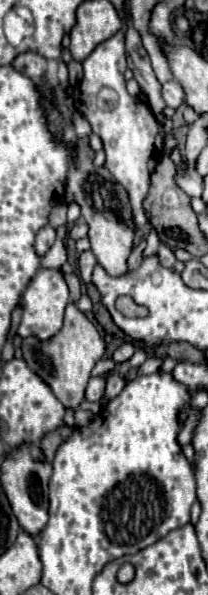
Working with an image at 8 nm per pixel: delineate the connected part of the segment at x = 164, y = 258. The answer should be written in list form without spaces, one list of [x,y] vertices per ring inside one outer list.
[[[159,239],[159,251],[157,251],[157,257],[159,257],[159,265],[161,267],[173,267],[175,265],[175,255],[173,251],[167,247],[167,245],[160,245],[161,241]]]

